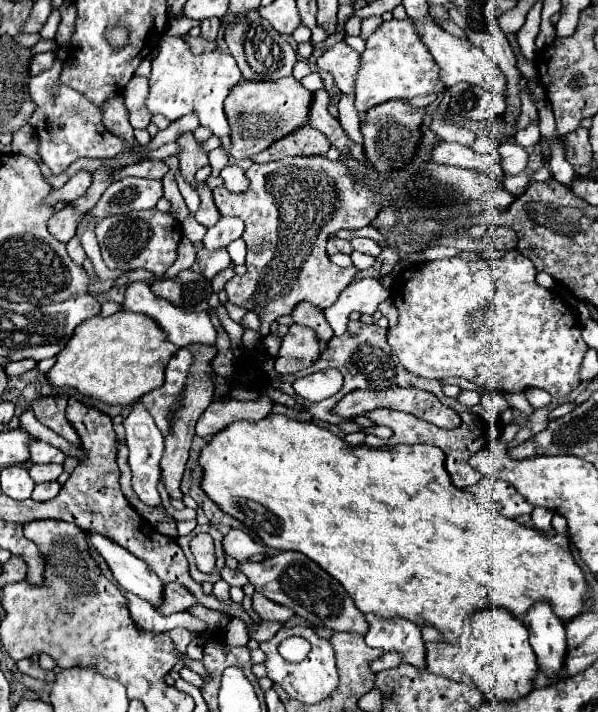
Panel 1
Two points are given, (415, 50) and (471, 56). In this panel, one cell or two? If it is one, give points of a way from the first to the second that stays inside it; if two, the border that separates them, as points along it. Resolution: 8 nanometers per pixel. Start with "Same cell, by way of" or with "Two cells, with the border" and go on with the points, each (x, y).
Two cells, with the border (414, 20), (414, 26), (417, 26), (422, 42), (425, 42), (425, 45), (429, 48), (429, 53), (437, 62), (439, 77), (446, 88)

